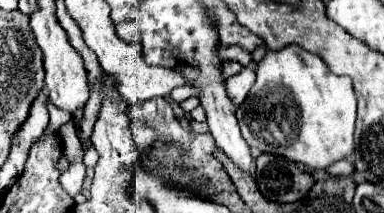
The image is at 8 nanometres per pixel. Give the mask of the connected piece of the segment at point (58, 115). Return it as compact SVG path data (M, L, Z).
M50 105L50 123L48 123L48 127L46 128L46 133L53 133L60 128L60 125L64 125L66 123L66 119L64 117L70 117L72 119L72 115L70 115L70 111L64 111L64 109L58 109L56 105Z

